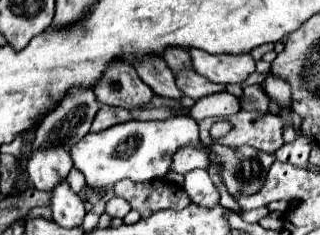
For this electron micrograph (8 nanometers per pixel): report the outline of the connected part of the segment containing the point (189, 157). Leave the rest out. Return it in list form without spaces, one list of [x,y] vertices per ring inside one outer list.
[[[180,149],[174,155],[174,163],[172,163],[170,171],[186,175],[192,169],[208,169],[208,165],[210,165],[210,161],[208,161],[208,155],[205,151],[200,149],[198,151],[196,149]]]

